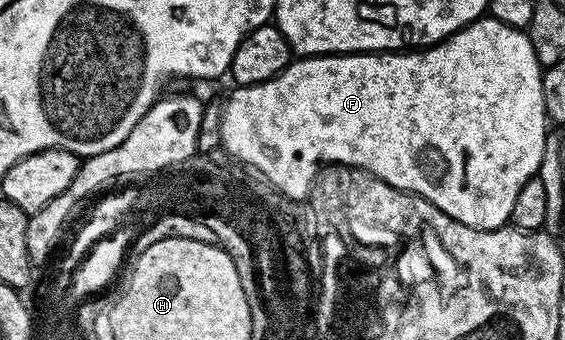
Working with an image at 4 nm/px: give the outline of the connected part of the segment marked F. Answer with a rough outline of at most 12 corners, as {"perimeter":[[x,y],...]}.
{"perimeter":[[529,34],[298,57],[222,147],[302,201],[361,169],[510,223],[548,120]]}

